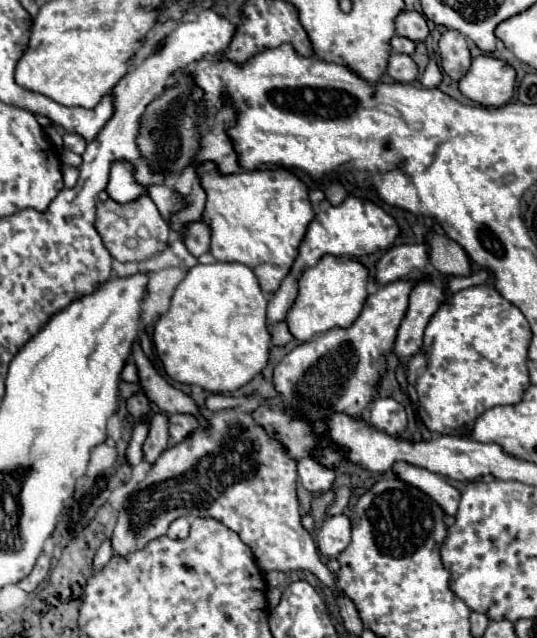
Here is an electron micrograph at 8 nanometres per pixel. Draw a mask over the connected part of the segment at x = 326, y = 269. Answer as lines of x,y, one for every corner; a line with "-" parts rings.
325,255
315,267
309,267
299,277
299,293
285,319
289,333
297,341
309,341
313,335
325,333
333,327
349,327
361,313
365,297
367,269
355,259

